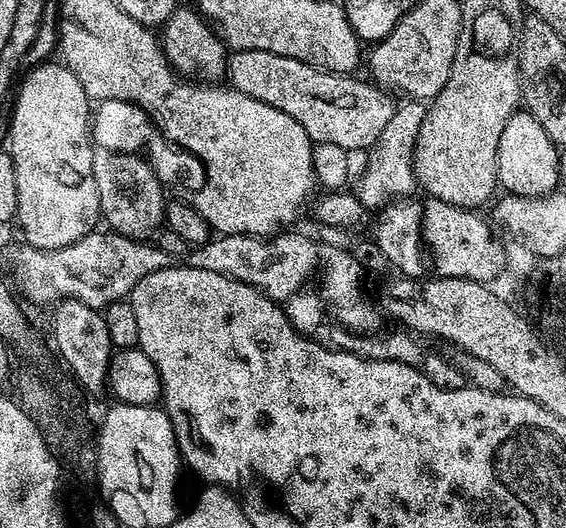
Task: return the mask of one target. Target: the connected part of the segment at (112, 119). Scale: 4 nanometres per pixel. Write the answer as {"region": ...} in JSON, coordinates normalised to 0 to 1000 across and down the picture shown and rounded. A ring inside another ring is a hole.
{"region":[[[186,188],[168,208],[161,235],[161,265],[164,273],[187,286],[214,286],[217,290],[244,290],[261,275],[261,307],[281,347],[297,352],[327,347],[334,360],[355,360],[362,347],[362,316],[334,286],[306,278],[276,246],[270,227],[258,210],[239,195],[212,191],[210,188]]]}

